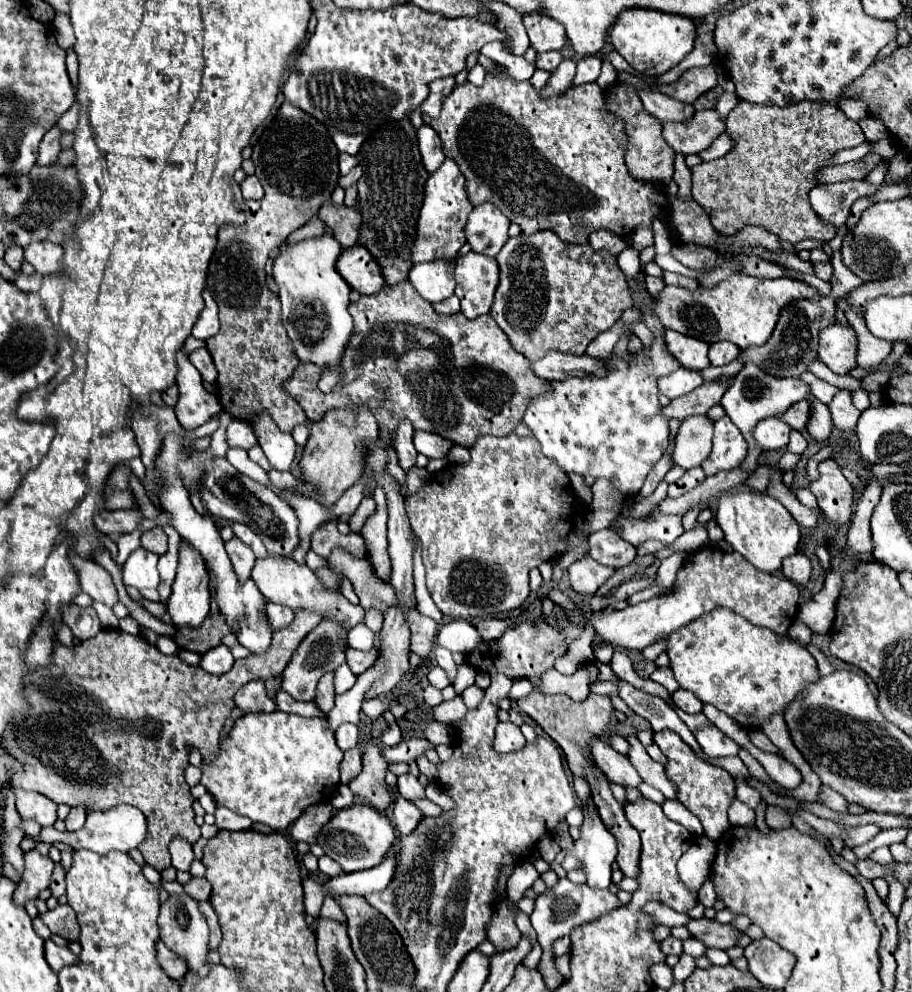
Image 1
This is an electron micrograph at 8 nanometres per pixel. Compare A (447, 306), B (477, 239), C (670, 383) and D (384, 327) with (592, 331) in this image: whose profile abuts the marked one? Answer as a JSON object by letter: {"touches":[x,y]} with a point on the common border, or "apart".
{"A":"apart","B":{"touches":[502,247]},"C":"apart","D":{"touches":[508,338]}}

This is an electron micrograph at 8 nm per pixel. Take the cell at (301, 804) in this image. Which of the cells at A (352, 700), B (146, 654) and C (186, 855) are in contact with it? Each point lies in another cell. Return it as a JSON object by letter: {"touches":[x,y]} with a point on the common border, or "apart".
{"A":{"touches":[328,725]},"B":{"touches":[217,752]},"C":"apart"}

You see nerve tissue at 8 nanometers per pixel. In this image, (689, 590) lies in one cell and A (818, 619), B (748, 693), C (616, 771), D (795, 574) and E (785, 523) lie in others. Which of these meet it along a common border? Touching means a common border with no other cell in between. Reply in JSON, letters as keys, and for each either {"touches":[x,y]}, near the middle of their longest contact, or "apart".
{"A":{"touches":[796,612]},"B":{"touches":[729,611]},"C":"apart","D":{"touches":[788,579]},"E":{"touches":[752,564]}}

